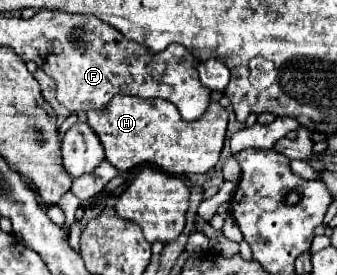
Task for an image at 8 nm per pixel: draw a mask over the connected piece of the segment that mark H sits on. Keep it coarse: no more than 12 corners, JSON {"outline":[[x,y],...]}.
{"outline":[[121,95],[87,123],[119,171],[219,161],[227,111],[185,123],[165,99]]}

